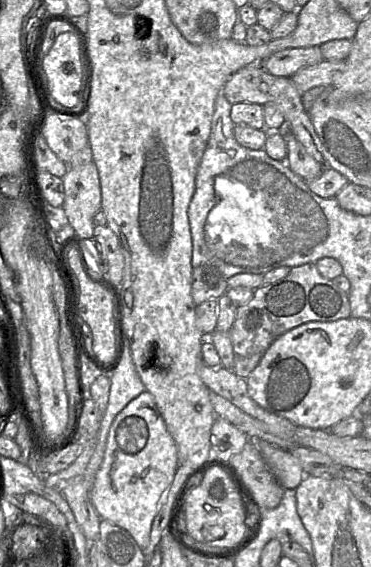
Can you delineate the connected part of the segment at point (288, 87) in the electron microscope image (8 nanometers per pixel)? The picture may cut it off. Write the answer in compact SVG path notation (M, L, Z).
M254 64L232 74L224 84L222 93L232 105L249 102L260 104L261 106L275 105L278 107L285 117L289 131L304 146L308 154L320 163L324 169L329 167L324 157L321 141L315 132L307 111L304 109L302 94L298 91L291 78L272 75L260 64Z

